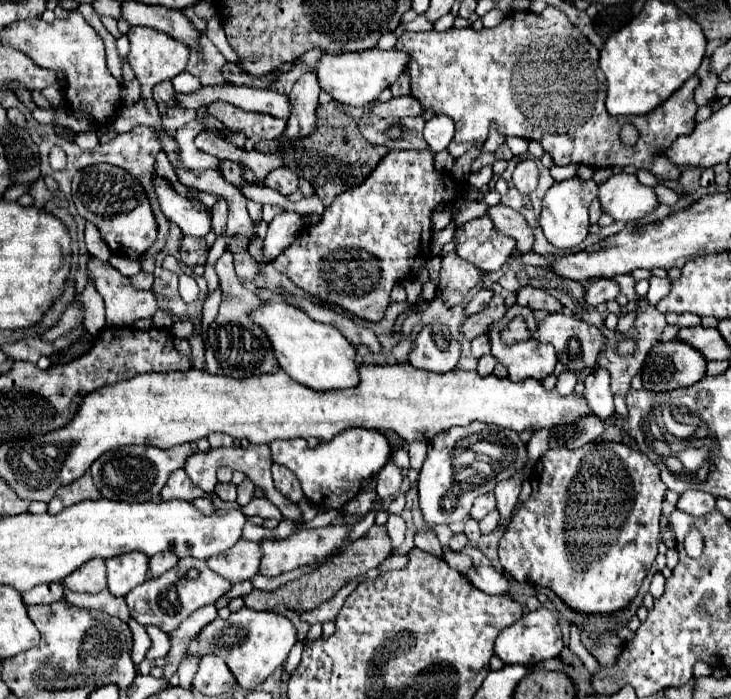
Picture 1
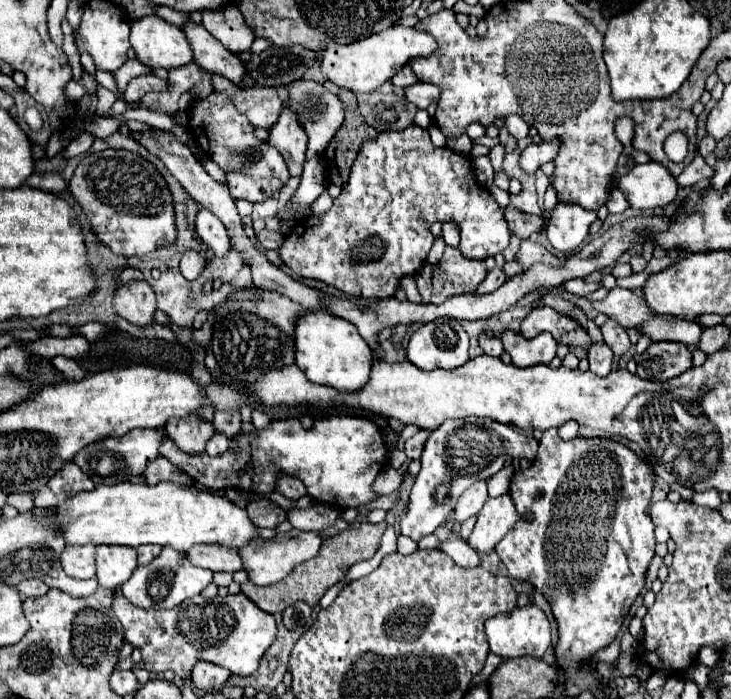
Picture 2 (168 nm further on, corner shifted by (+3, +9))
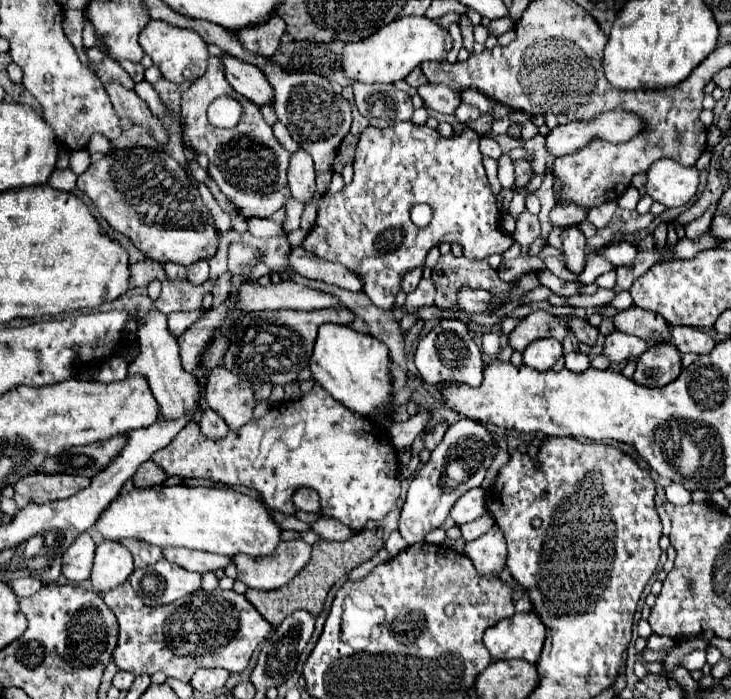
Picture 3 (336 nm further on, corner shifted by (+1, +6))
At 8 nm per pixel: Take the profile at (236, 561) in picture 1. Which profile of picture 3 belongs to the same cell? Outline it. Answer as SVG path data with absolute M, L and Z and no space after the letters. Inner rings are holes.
M164 548L164 558L182 566L184 570L190 572L216 572L218 568L226 568L232 558L230 556L218 556L210 552L200 552L200 550L188 550L188 548Z

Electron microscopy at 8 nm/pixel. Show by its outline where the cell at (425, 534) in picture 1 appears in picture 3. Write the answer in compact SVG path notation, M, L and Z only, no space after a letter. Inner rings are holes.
M458 420L448 428L442 442L432 450L430 460L416 472L410 482L406 502L398 518L398 530L402 538L412 546L424 542L426 534L440 528L448 518L456 500L470 488L478 488L496 456L496 440L486 426L474 420ZM458 468L458 472L454 472ZM474 468L474 470L472 470Z

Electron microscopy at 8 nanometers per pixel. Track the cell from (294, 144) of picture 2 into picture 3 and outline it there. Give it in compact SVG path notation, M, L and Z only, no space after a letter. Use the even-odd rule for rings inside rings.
M298 148L290 156L290 166L288 166L288 188L292 196L306 204L316 190L314 180L316 180L316 172L314 172L312 156L304 148Z

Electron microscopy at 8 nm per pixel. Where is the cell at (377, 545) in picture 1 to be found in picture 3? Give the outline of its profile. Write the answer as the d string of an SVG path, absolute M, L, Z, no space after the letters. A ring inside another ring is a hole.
M360 530L356 532L352 538L344 540L344 542L326 542L326 540L318 540L312 546L312 558L306 564L306 568L302 568L302 572L298 572L298 576L278 588L278 590L254 590L248 588L246 590L246 598L254 604L254 608L272 624L278 626L286 616L290 616L296 610L308 610L312 616L318 616L322 612L324 600L328 596L328 590L340 580L344 578L350 570L354 570L356 566L360 566L362 562L368 562L370 558L376 556L376 552L384 546L384 532L380 530Z

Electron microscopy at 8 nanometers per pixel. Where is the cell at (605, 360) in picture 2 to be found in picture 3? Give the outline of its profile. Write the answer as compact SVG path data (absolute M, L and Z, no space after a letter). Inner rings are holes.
M614 332L610 336L606 336L606 342L604 342L604 350L602 354L608 356L608 360L612 364L618 364L618 362L626 362L628 358L632 358L632 354L642 354L644 350L648 350L654 342L648 342L648 340L640 340L636 336L628 336L628 334L622 334L622 332Z

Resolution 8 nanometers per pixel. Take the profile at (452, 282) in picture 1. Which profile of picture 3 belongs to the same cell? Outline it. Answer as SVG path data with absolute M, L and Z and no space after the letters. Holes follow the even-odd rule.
M454 254L438 258L436 266L432 268L432 280L436 286L436 306L440 308L450 308L454 302L454 292L458 292L462 286L488 290L494 294L496 302L500 302L502 296L510 292L510 286L514 286L514 282L502 282L488 262L466 260L464 256L456 258Z

